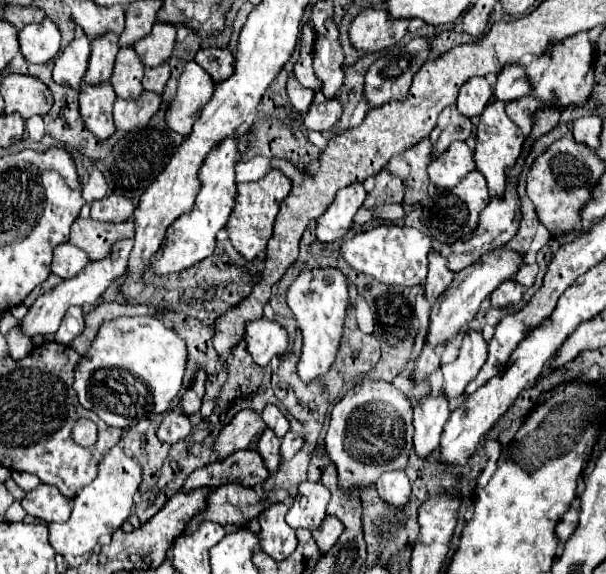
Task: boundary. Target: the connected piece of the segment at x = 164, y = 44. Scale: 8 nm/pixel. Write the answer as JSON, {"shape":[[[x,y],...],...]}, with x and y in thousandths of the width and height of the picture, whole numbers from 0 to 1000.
{"shape":[[[256,37],[246,64],[226,71],[223,89],[239,117],[259,117],[282,99],[285,78],[289,78],[289,44]]]}

